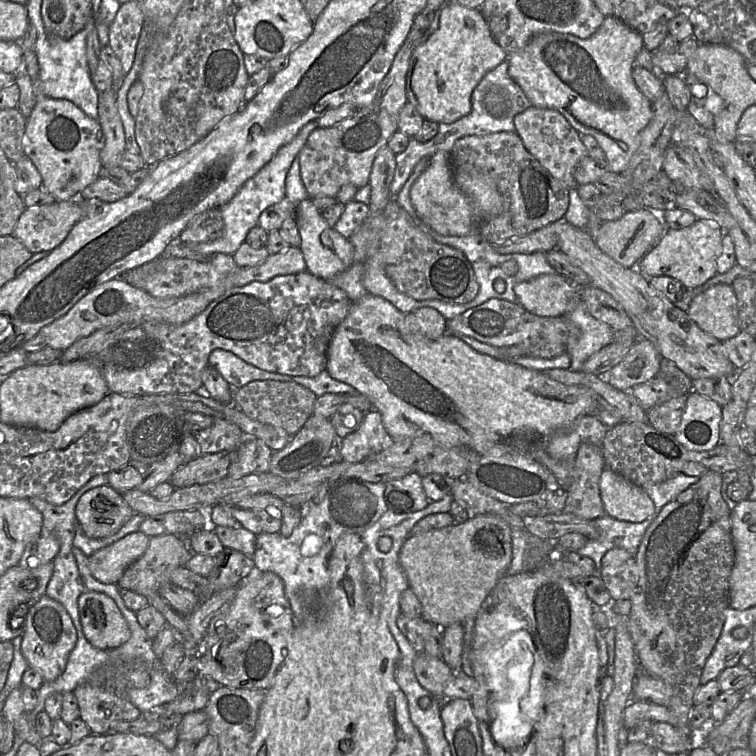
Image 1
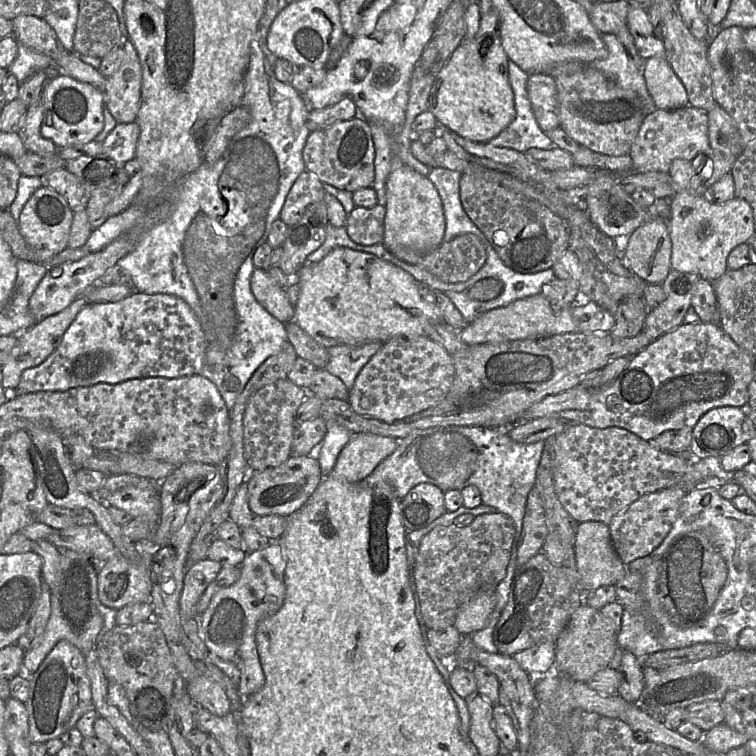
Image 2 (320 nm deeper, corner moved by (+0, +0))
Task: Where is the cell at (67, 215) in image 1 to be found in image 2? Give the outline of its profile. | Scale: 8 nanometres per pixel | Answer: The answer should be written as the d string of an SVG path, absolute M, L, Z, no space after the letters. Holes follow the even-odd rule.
M41 186L27 200L23 206L18 220L18 229L24 240L38 250L50 252L53 256L68 248L70 227L74 212L71 210L66 199L55 190Z

